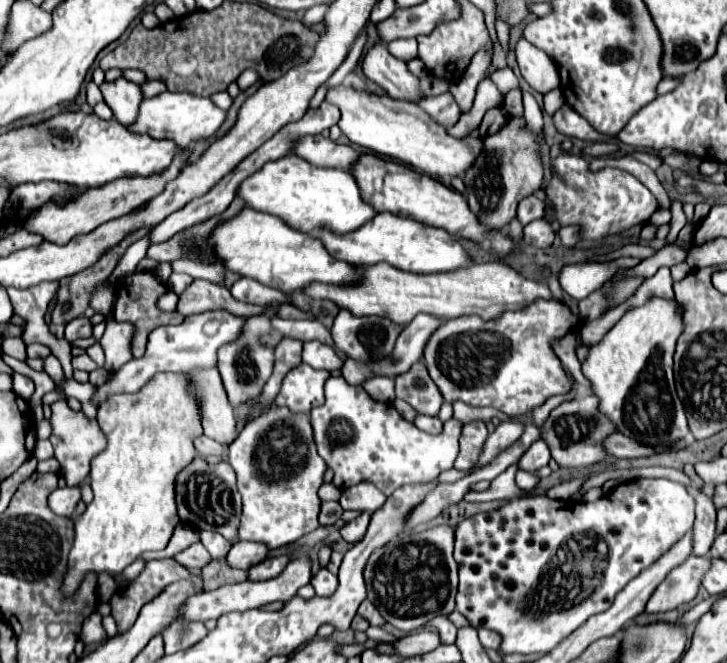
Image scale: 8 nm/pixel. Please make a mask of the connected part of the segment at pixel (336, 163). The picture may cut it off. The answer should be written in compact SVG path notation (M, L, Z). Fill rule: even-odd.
M321 134L301 138L301 142L297 142L297 146L293 148L293 154L299 158L305 158L315 166L341 168L341 170L347 170L359 156L353 148L335 144L333 140L323 138Z

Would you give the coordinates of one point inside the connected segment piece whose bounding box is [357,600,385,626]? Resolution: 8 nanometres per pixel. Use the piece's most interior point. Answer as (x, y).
(367, 610)

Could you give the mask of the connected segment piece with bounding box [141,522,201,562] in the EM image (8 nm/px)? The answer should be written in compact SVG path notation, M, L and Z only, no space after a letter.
M181 522L181 524L177 524L177 528L175 528L175 532L173 532L173 536L171 536L171 542L169 542L169 546L167 546L165 550L161 550L161 552L145 552L141 558L143 558L145 562L152 559L171 558L173 554L179 554L179 552L185 550L189 544L195 544L195 542L199 542L199 540L201 540L201 538L199 538L199 532Z

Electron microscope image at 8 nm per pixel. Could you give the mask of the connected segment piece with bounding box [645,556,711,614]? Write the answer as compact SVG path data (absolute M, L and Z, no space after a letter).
M689 556L681 566L673 568L667 574L667 578L659 584L659 588L649 598L645 612L649 614L667 612L679 608L681 604L691 602L697 596L701 578L705 576L705 570L709 570L709 566L711 566L709 556Z

